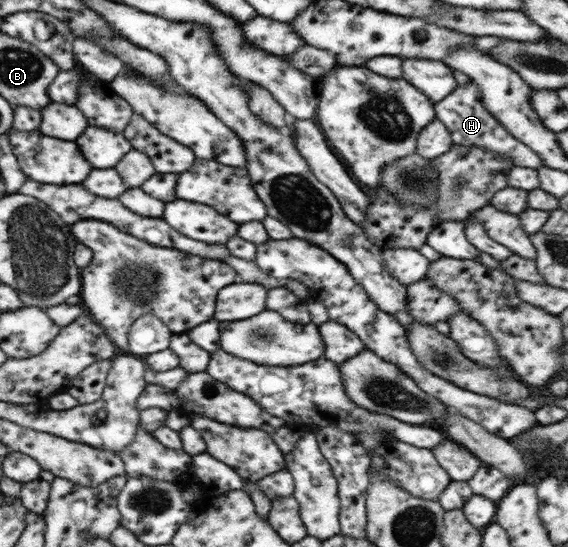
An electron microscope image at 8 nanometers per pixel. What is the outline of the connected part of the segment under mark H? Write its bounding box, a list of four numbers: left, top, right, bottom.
[434,81,543,169]

